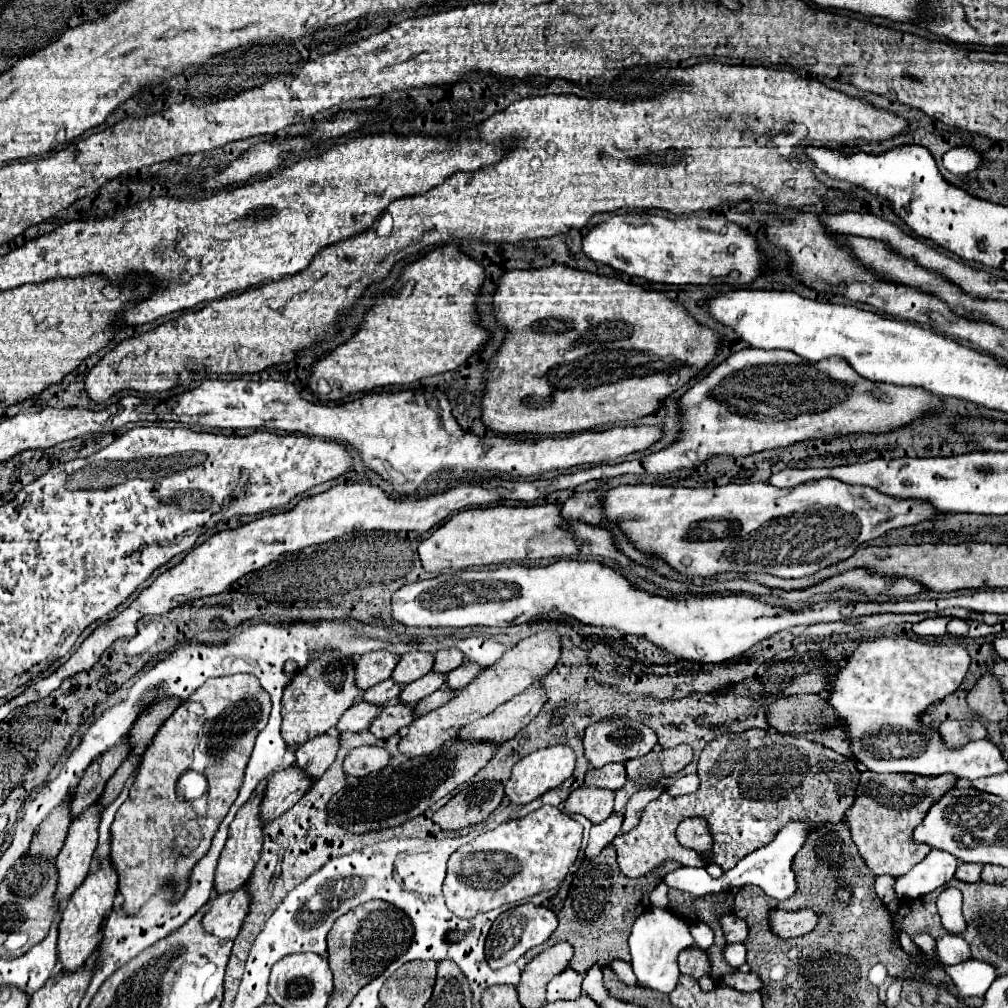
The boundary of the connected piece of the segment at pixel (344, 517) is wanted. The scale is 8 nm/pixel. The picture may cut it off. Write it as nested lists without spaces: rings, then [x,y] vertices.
[[[495,480],[489,486],[467,482],[467,484],[459,484],[445,492],[429,494],[423,498],[393,500],[379,486],[341,484],[341,486],[333,486],[331,490],[323,492],[323,494],[301,500],[289,512],[267,514],[267,516],[263,516],[255,522],[249,522],[245,526],[239,526],[235,530],[217,532],[215,536],[211,536],[209,540],[205,540],[203,544],[193,548],[183,558],[183,562],[179,562],[177,566],[163,572],[117,618],[95,628],[91,632],[91,636],[79,646],[79,650],[61,668],[57,668],[55,674],[37,682],[37,692],[41,696],[49,696],[55,688],[61,686],[61,682],[65,678],[89,670],[115,640],[137,636],[139,618],[143,618],[147,614],[165,614],[171,608],[193,602],[197,598],[219,594],[219,592],[227,590],[233,582],[237,582],[241,576],[261,570],[263,566],[277,560],[281,554],[293,554],[293,552],[299,552],[301,548],[323,544],[323,542],[341,538],[343,534],[355,532],[355,530],[385,530],[385,532],[413,530],[413,532],[423,534],[423,532],[431,530],[435,524],[439,524],[441,520],[445,520],[451,512],[457,512],[463,508],[473,508],[473,506],[489,506],[489,504],[497,502],[497,488],[501,488],[501,486],[507,486],[507,482]]]

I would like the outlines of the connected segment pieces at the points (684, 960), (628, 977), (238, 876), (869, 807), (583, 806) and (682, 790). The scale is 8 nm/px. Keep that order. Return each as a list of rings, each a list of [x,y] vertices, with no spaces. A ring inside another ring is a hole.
[[[685,948],[679,954],[679,970],[693,980],[701,980],[701,976],[711,976],[711,962],[705,950],[701,948]]]
[[[614,960],[610,964],[610,967],[623,983],[627,985],[636,985],[638,983],[630,963],[622,960]]]
[[[261,784],[255,794],[239,808],[237,816],[233,818],[231,826],[229,826],[229,838],[227,844],[219,856],[219,866],[217,866],[217,874],[215,874],[215,888],[217,892],[229,892],[235,890],[239,886],[243,886],[249,878],[251,872],[259,860],[261,854],[261,846],[263,846],[263,822],[259,816],[259,806],[265,794],[265,784]]]
[[[861,772],[855,802],[845,814],[851,838],[859,848],[861,858],[873,870],[873,874],[889,874],[893,878],[907,874],[919,860],[927,856],[931,846],[915,844],[911,832],[927,816],[931,804],[939,796],[947,794],[949,788],[957,786],[957,778],[951,774],[943,776],[915,776],[915,774],[875,774]]]
[[[579,786],[567,798],[565,812],[583,814],[593,824],[599,824],[613,812],[613,800],[615,800],[615,792],[611,790],[601,790],[595,786]]]
[[[687,774],[683,778],[677,778],[669,788],[667,792],[673,794],[673,796],[681,796],[681,794],[691,794],[691,792],[697,792],[699,788],[699,776],[697,774]]]

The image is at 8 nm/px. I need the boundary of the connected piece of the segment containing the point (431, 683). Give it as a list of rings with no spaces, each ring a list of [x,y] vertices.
[[[429,672],[427,676],[423,676],[423,678],[407,684],[403,688],[403,692],[401,692],[401,702],[405,702],[405,704],[419,702],[421,698],[425,698],[425,696],[433,694],[435,690],[439,690],[445,684],[445,678],[447,676],[439,676],[437,672]]]

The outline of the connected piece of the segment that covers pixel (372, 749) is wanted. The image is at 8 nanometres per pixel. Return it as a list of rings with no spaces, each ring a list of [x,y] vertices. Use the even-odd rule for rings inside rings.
[[[361,746],[349,752],[343,762],[343,770],[347,776],[367,776],[371,772],[383,770],[391,760],[391,754],[381,746]]]

